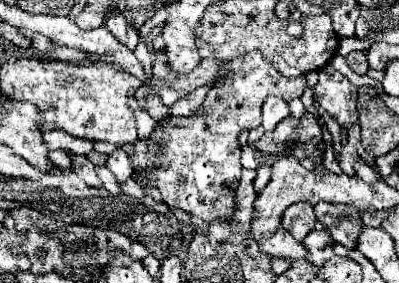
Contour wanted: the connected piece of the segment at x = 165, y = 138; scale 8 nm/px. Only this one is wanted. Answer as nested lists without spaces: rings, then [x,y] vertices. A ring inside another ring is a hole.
[[[259,52],[239,56],[225,68],[233,72],[233,78],[217,80],[195,114],[187,118],[167,116],[157,122],[149,138],[135,142],[133,168],[149,170],[169,206],[205,222],[229,220],[233,216],[233,190],[241,176],[239,132],[261,125],[261,108],[269,94],[289,102],[299,98],[307,86],[305,76],[281,76]]]

